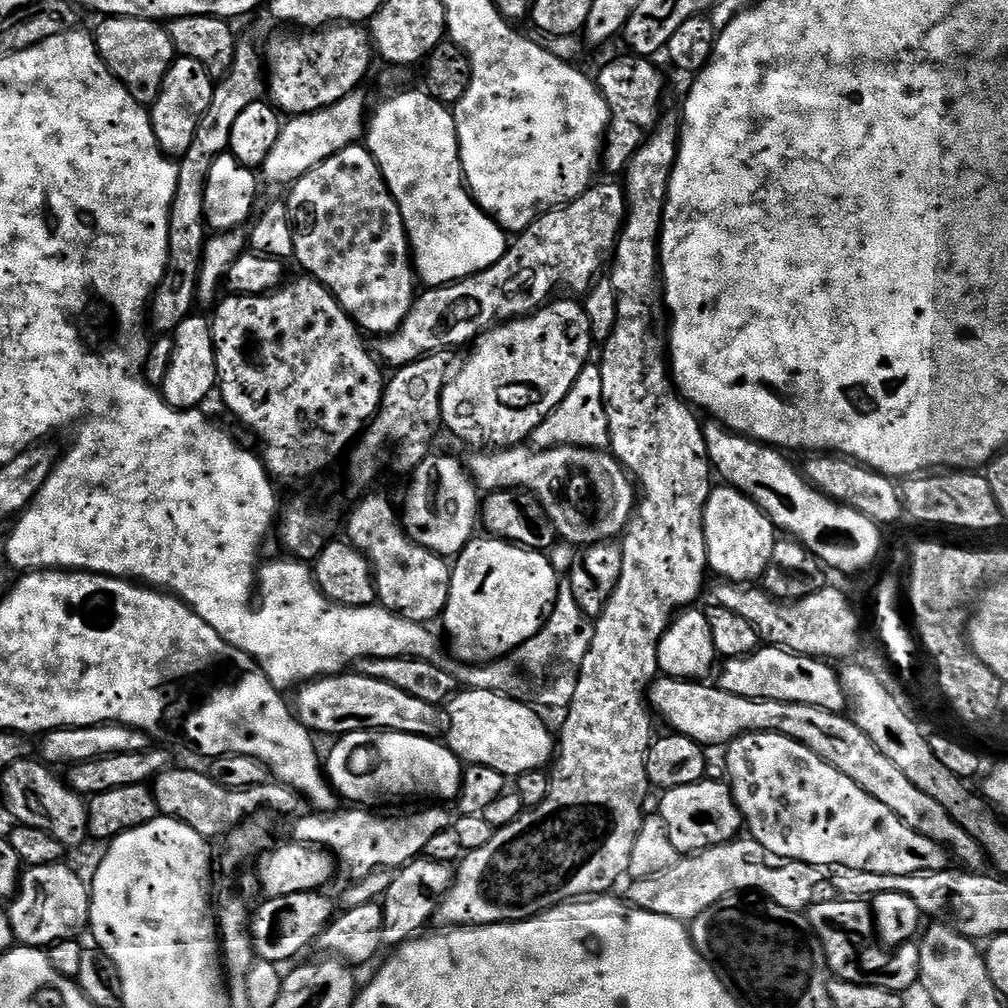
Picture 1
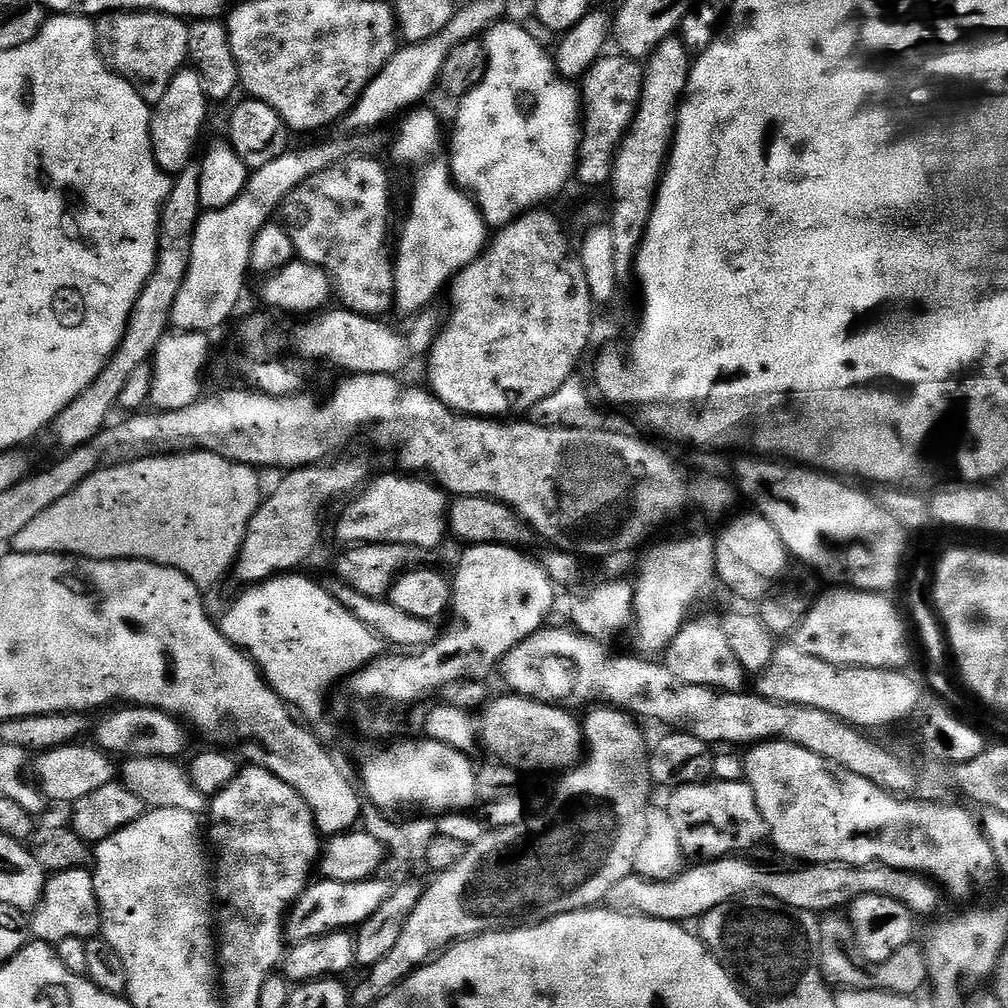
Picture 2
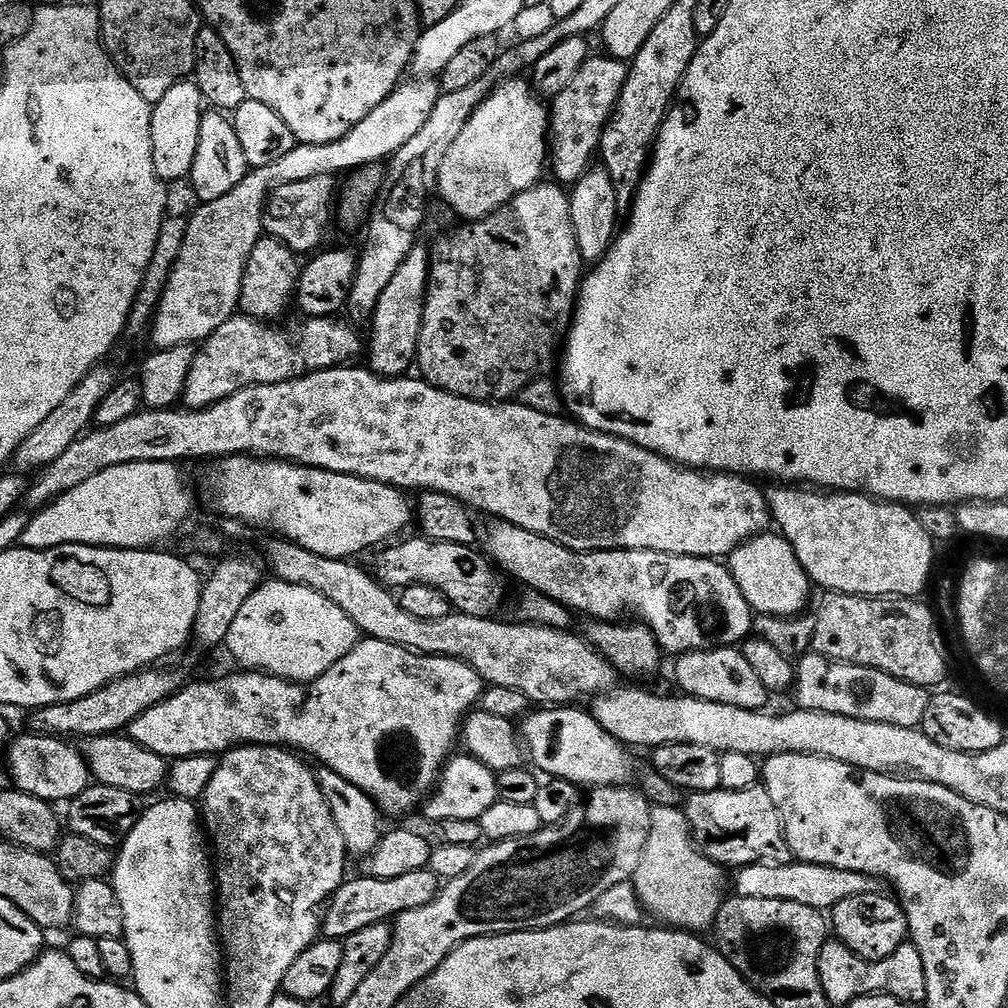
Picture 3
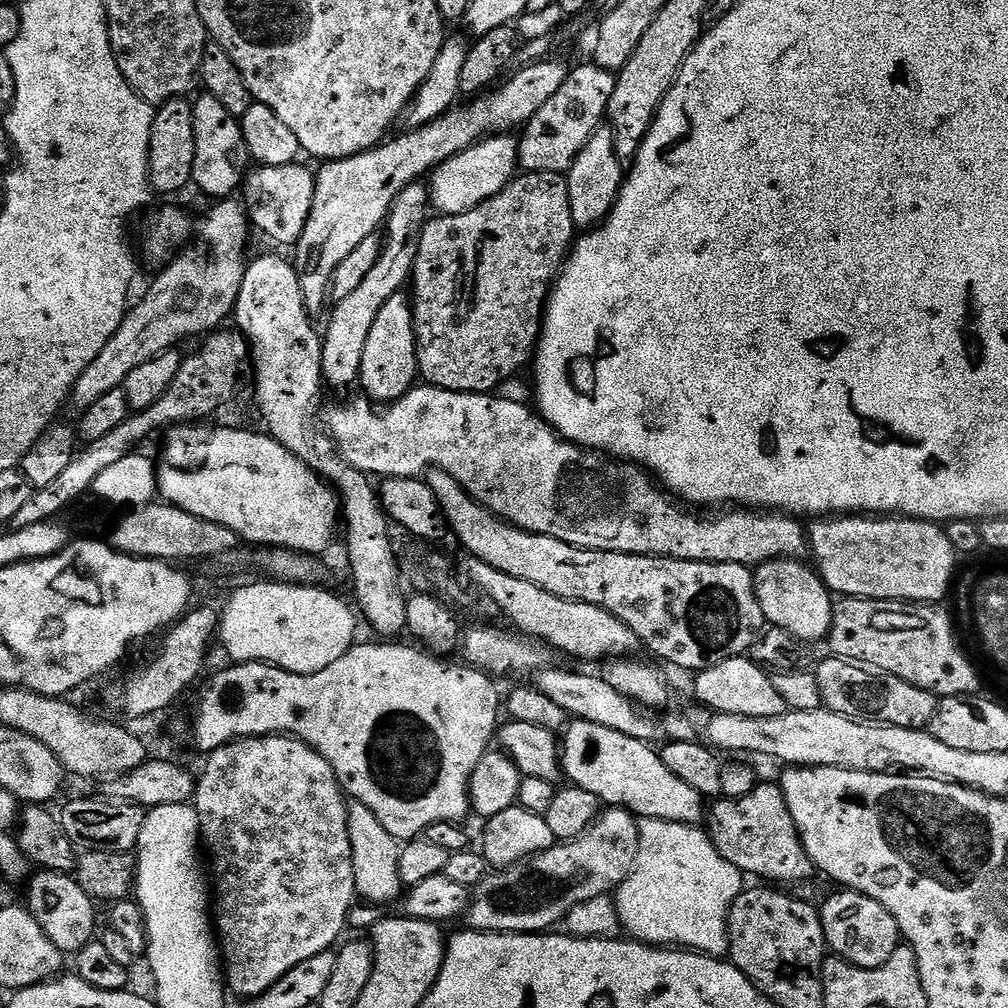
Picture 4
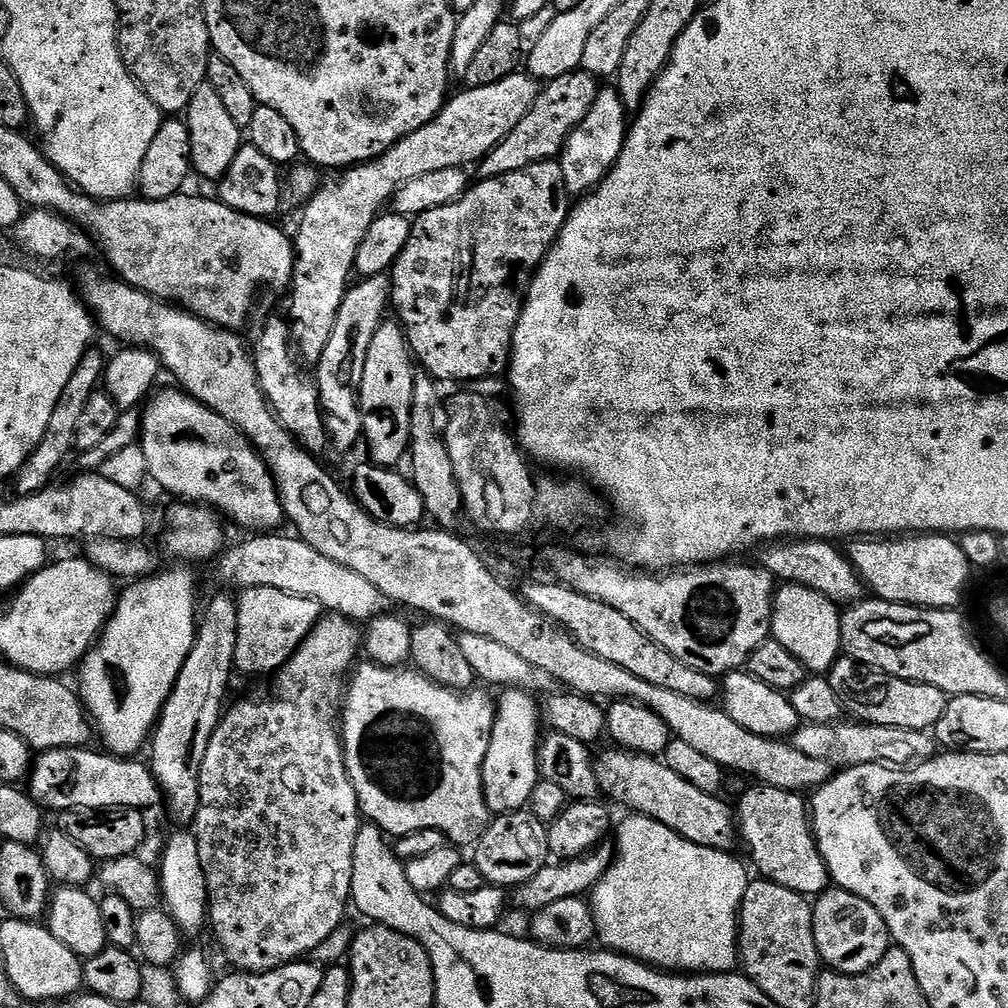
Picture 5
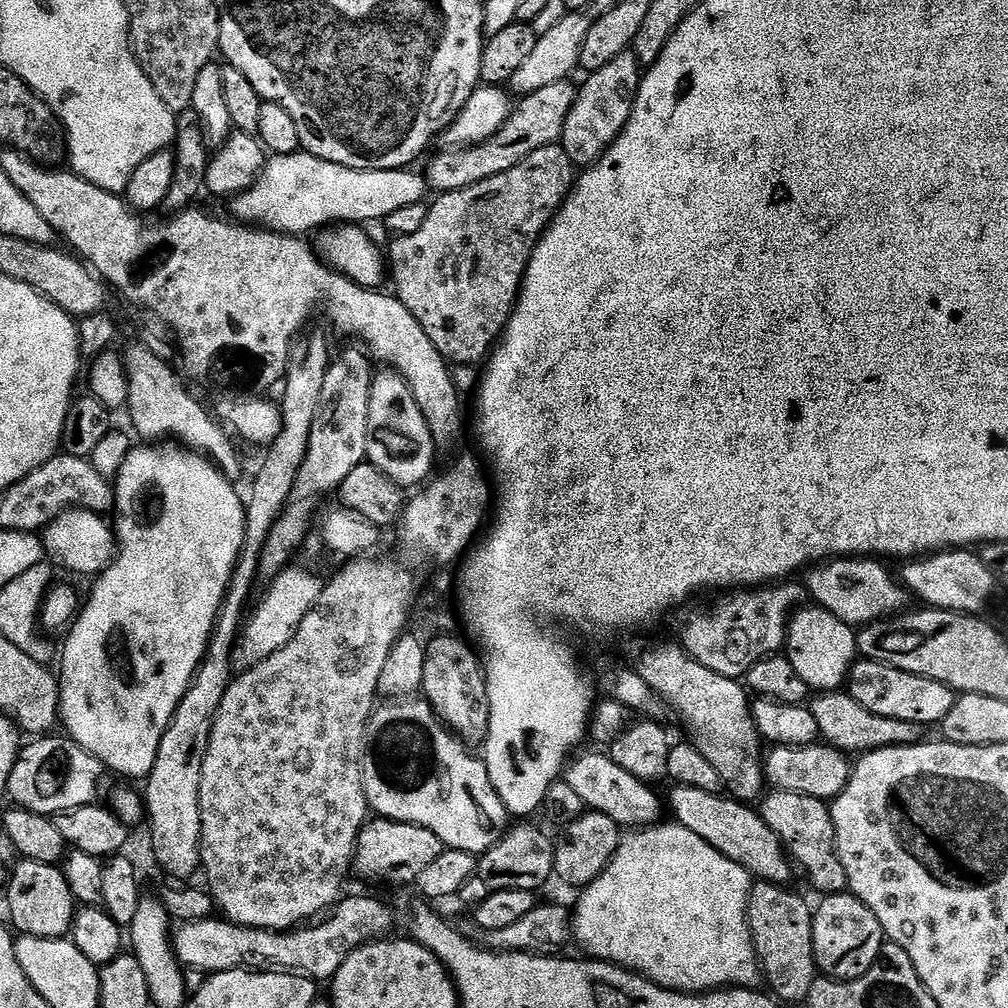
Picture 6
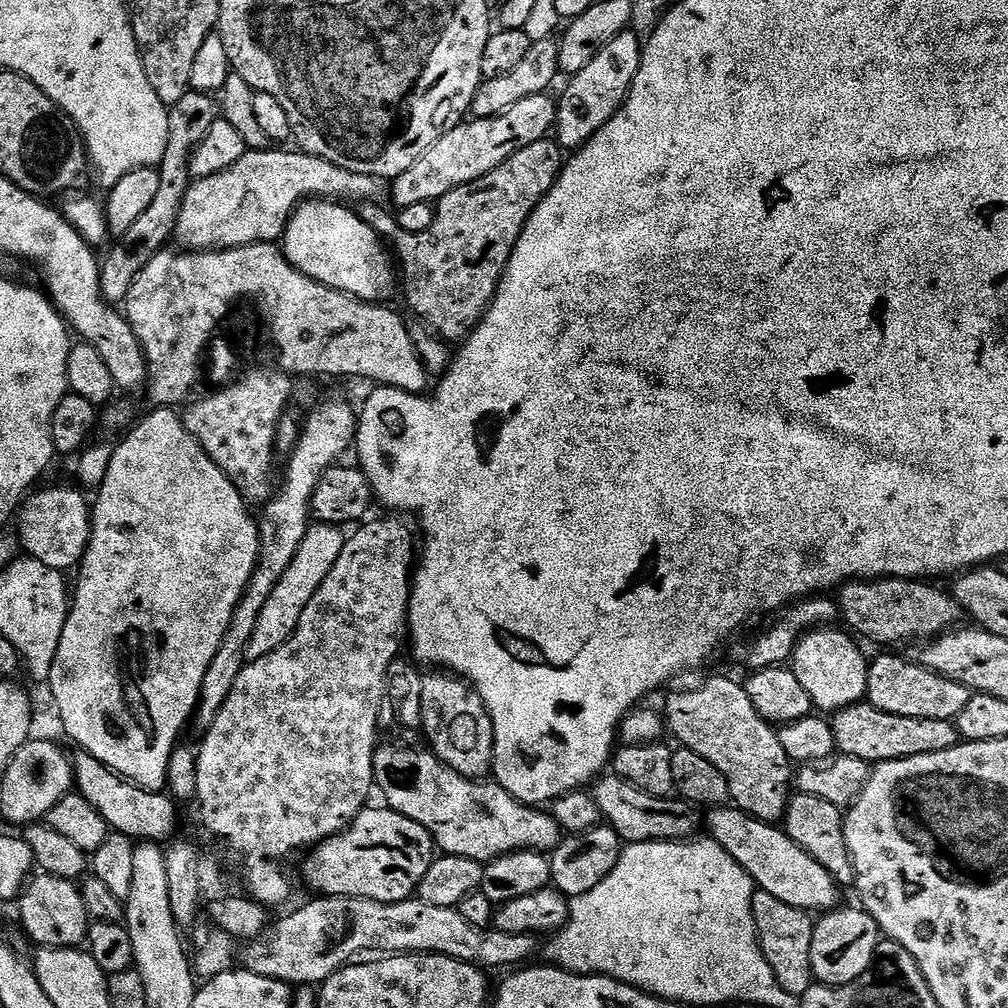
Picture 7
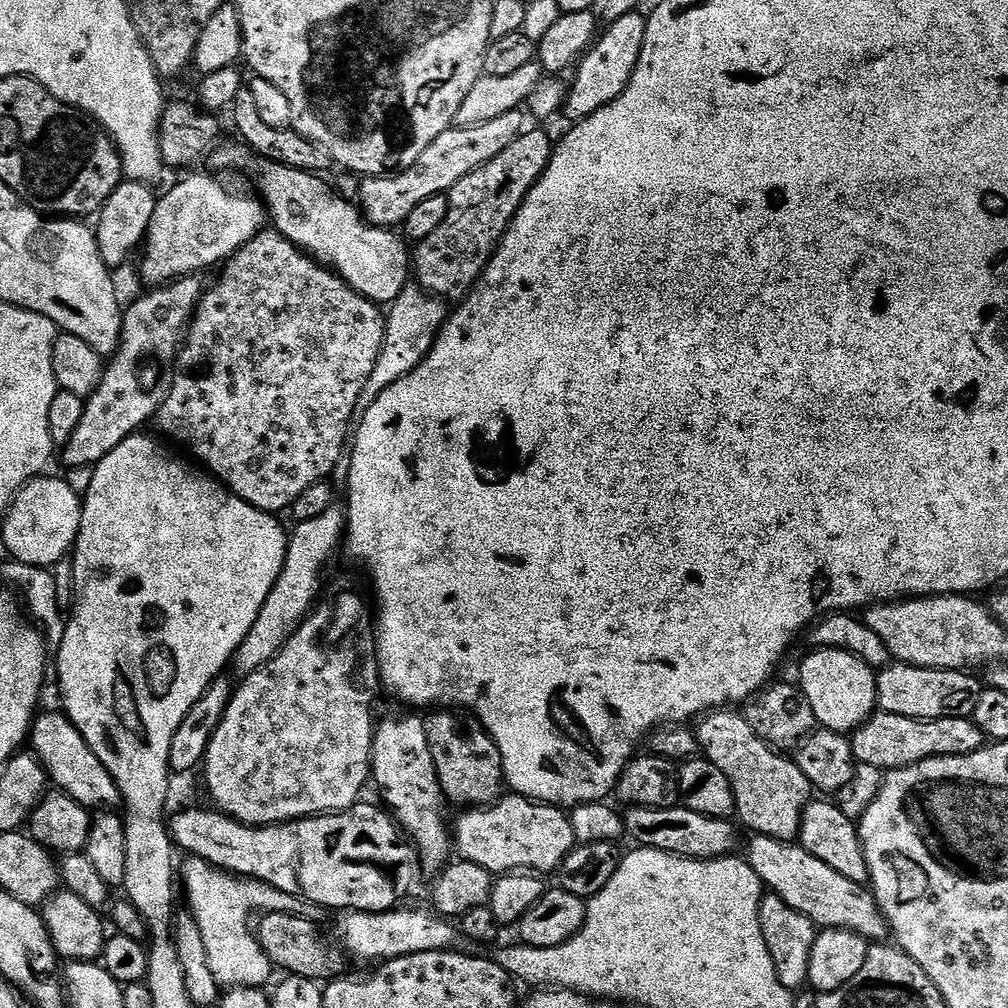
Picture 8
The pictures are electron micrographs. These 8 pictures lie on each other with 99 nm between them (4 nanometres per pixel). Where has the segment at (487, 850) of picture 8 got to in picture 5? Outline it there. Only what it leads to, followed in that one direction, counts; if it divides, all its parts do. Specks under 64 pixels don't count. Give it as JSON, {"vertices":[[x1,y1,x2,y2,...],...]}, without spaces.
{"vertices":[[375,662,361,663,359,667,351,673,350,683,346,688,346,699,342,709,342,743,344,745,344,761,350,782,356,791,356,797,360,803,360,811,377,828,381,828,389,837,407,838,414,832,421,832,427,828,433,828,443,832,445,837,453,845,468,846,475,845,481,834,487,830,490,823,490,813,488,803,484,800,484,783,480,777,482,767,482,750,490,746,490,738,494,730,494,722,498,711,498,704,495,699,491,700,484,692,477,690,457,690,454,688,444,688,440,684,435,684,429,676,425,676,419,670,404,672,408,670,397,670,395,668,383,668]]}

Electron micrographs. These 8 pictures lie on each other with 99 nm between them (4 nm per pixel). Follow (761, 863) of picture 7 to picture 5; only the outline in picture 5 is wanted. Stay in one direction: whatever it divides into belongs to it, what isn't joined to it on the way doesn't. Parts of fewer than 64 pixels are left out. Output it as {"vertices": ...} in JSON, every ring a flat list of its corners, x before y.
{"vertices":[[611,750,612,752,599,753,598,771,601,785,608,788,624,804,629,804,633,813,641,816,649,816,674,830,682,838,694,842,698,846,706,846,714,850,732,852,738,844,738,816,730,805,720,796,711,796,696,786,690,786,686,778,678,778,674,770,670,770,657,757,638,756,635,752,625,752,623,750]]}

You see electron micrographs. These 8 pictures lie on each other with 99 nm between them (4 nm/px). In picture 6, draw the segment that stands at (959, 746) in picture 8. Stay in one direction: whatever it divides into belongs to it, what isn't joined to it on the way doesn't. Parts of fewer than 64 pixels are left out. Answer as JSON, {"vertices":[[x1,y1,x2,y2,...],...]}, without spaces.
{"vertices":[[847,691,825,692,817,695,815,699,811,701,810,709,814,722,818,724,820,740,831,744,842,753,863,754,876,752,879,748,902,748,909,744,921,743,921,725,898,722,896,718,882,718,876,714,870,714,868,710,858,706]]}

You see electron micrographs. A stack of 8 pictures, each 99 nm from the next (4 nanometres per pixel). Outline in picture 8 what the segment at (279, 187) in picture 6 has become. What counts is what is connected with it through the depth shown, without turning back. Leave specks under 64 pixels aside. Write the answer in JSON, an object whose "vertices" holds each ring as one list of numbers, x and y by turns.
{"vertices":[[196,174,185,175,188,176,185,180,178,181,165,196,161,195,156,201,156,209,152,215,152,221,148,227,148,234,146,237,146,249,148,248,148,250,144,254,144,280,148,283,148,286,163,286,165,284,171,284,173,280,179,280,193,274,200,274,200,271,202,271,203,268,212,268,216,263,219,265,221,262,227,261,228,257,233,256,239,248,246,246,246,242,250,242,250,238,254,238,258,233,265,231,266,205,263,199,257,198,255,195,252,197,248,192,239,192,236,188,227,188,227,186,216,176,192,175]]}

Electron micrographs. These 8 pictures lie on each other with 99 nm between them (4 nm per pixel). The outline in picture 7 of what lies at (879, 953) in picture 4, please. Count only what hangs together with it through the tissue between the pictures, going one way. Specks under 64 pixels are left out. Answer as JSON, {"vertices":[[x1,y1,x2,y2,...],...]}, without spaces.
{"vertices":[[837,907,828,910,815,921,810,942,810,962,813,977,821,984,832,984,837,988,858,979,871,966,880,947,882,933,876,919,863,907]]}

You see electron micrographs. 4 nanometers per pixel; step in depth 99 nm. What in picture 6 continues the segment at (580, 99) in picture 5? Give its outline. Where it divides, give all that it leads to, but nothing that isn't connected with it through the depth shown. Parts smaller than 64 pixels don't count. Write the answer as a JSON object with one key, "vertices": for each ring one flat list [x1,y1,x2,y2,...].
{"vertices":[[571,79,553,82,551,86,544,87,534,94,523,97,513,107,511,116,486,142,476,144,472,148,459,150,443,150,428,164,426,171,426,184,433,193,443,194,462,190,466,186,474,186,486,178,494,178,494,174,506,174,522,162,534,150,542,150,542,146,550,146,559,141,562,130,566,126,566,118,574,106,577,85]]}

